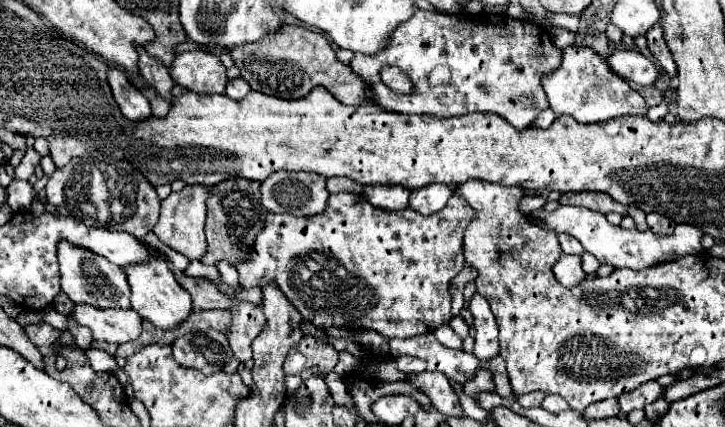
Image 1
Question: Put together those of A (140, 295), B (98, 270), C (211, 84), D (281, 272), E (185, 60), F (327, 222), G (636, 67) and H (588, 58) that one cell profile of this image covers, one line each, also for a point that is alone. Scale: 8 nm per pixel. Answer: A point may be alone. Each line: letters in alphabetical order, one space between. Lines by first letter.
A
B
C E
D F
G
H

